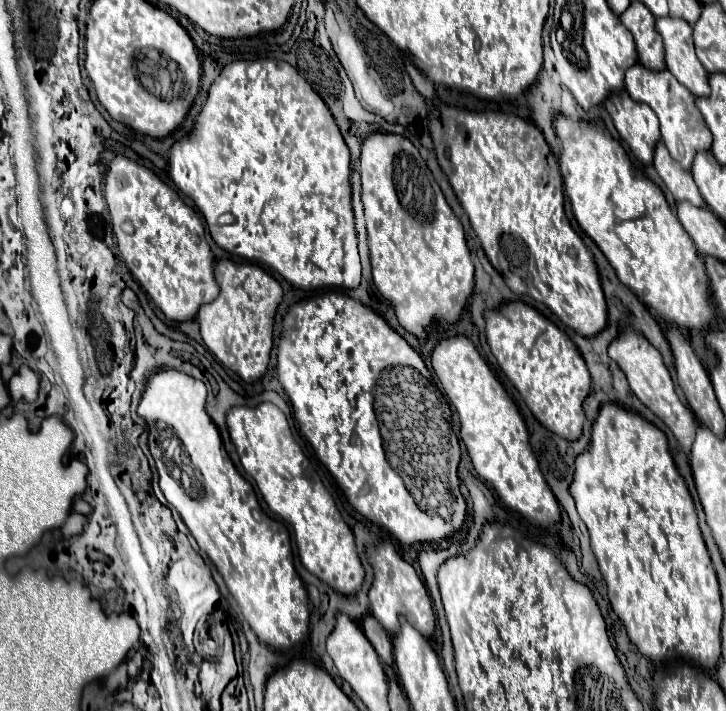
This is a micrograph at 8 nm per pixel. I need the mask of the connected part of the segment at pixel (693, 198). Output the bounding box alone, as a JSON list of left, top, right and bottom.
[654,144,704,206]

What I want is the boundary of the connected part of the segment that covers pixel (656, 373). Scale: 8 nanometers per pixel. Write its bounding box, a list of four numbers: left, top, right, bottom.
[608,330,696,454]

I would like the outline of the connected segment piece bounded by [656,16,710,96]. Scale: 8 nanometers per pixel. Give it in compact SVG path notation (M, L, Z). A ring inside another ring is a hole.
M658 18L656 30L664 38L666 48L666 68L682 82L694 96L708 96L708 72L694 54L692 26L678 18Z

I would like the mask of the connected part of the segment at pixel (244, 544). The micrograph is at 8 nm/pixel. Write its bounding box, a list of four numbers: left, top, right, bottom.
[138,370,312,650]

